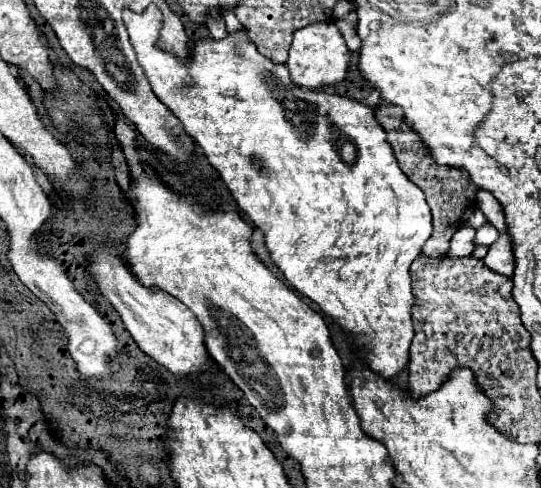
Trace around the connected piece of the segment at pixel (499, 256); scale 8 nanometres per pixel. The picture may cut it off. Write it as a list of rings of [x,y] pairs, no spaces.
[[[501,233],[501,237],[489,247],[489,253],[483,257],[483,263],[501,275],[511,277],[513,269],[515,269],[515,261],[513,261],[513,253],[511,253],[511,243],[507,233]]]

